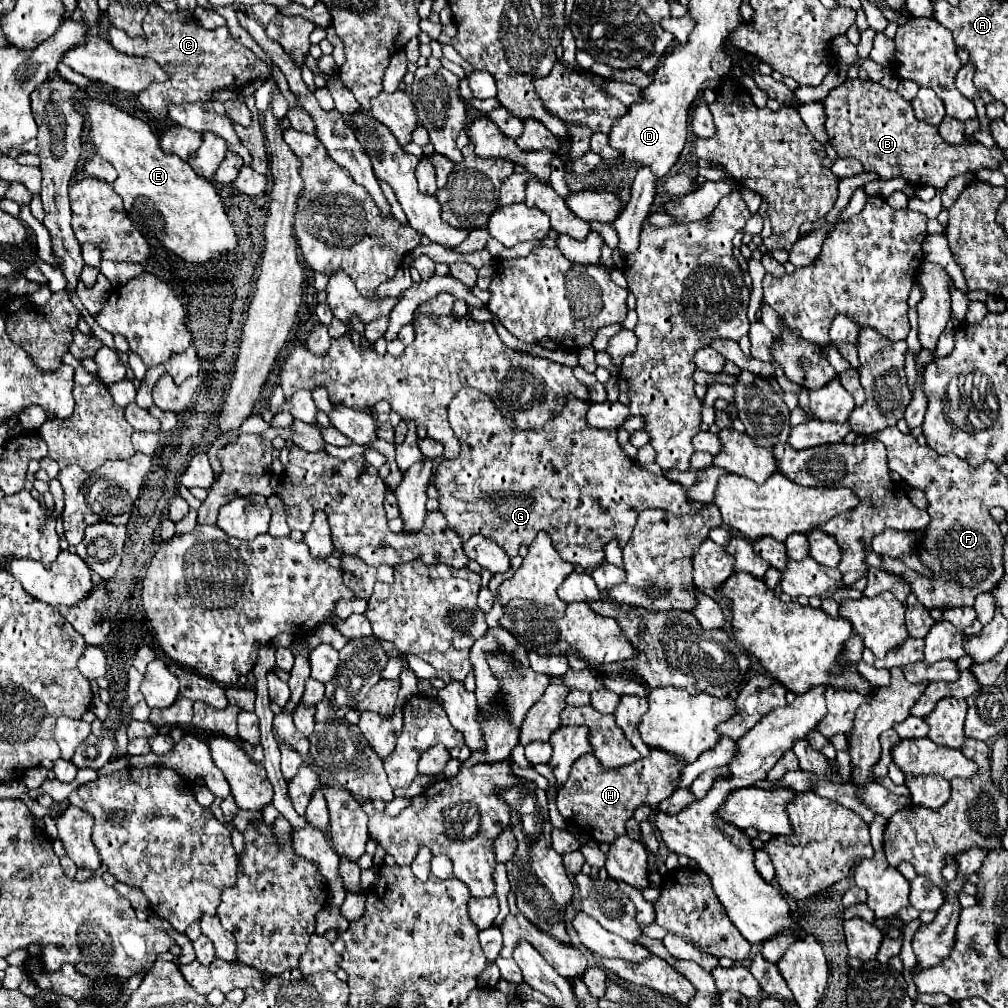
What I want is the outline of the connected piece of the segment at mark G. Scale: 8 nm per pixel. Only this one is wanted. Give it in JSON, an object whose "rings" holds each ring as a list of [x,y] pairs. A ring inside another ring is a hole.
{"rings":[[[461,389],[453,401],[449,403],[449,423],[451,429],[455,431],[455,437],[459,439],[461,451],[455,459],[443,459],[437,465],[435,471],[435,487],[439,489],[439,503],[441,503],[441,513],[447,517],[449,527],[457,531],[457,535],[467,541],[473,535],[485,535],[489,539],[493,539],[501,549],[505,549],[505,553],[509,557],[515,557],[519,551],[519,545],[529,545],[533,541],[533,537],[539,531],[545,531],[551,535],[555,549],[561,553],[561,557],[573,565],[581,565],[583,569],[593,569],[597,565],[603,563],[603,545],[609,543],[611,539],[619,541],[619,547],[625,547],[627,541],[631,539],[631,531],[637,523],[637,517],[641,511],[645,509],[663,509],[669,511],[673,515],[683,515],[683,513],[695,513],[697,509],[701,509],[701,505],[705,503],[697,503],[697,501],[687,501],[683,495],[681,485],[671,483],[665,477],[653,475],[649,471],[645,471],[641,465],[637,465],[635,461],[631,461],[625,451],[619,447],[617,443],[617,431],[615,429],[589,429],[589,425],[585,425],[585,409],[589,409],[589,405],[585,405],[585,401],[569,401],[569,405],[565,405],[563,413],[557,413],[557,417],[553,417],[553,421],[547,421],[545,425],[541,425],[541,429],[513,429],[513,421],[509,421],[501,411],[495,409],[493,401],[489,395],[481,393],[479,389]]]}

